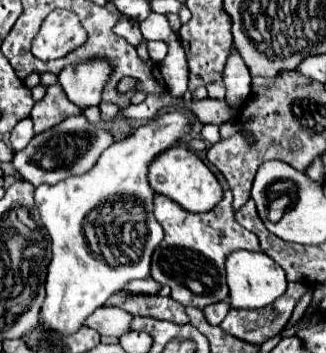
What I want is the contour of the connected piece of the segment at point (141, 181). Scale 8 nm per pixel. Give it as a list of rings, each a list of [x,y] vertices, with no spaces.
[[[179,111],[163,113],[157,119],[137,127],[123,141],[115,141],[107,147],[91,171],[75,177],[67,177],[55,185],[39,185],[35,189],[35,207],[41,209],[41,221],[51,235],[53,257],[47,273],[47,297],[41,305],[39,327],[53,331],[61,337],[67,337],[83,327],[87,315],[105,301],[123,285],[135,279],[145,279],[149,275],[149,263],[153,249],[163,239],[163,229],[153,217],[153,189],[147,181],[147,165],[163,149],[175,145],[191,129],[191,119]]]

